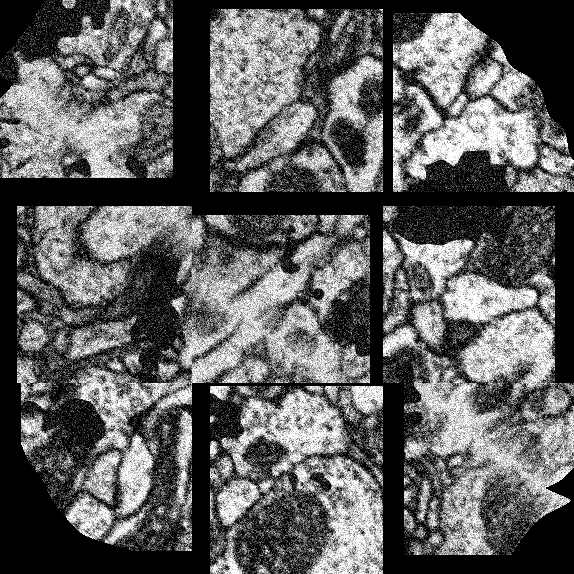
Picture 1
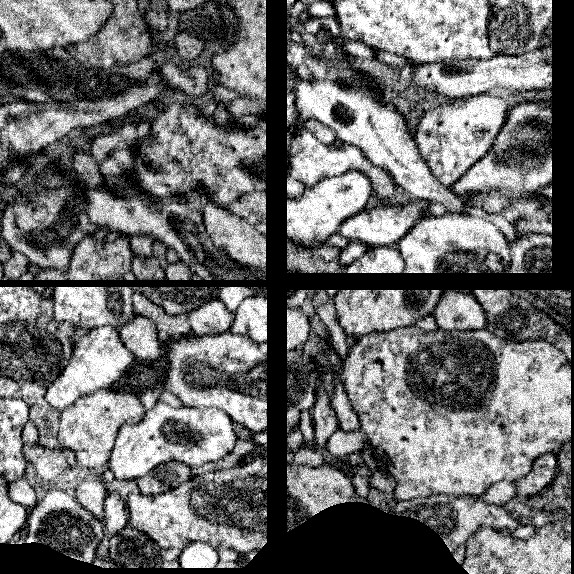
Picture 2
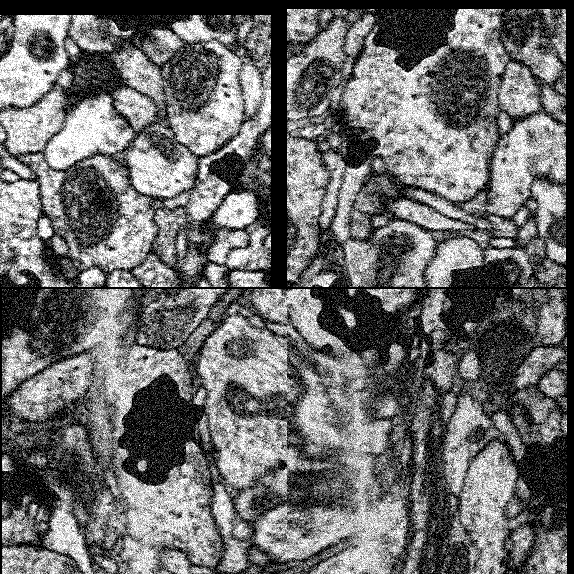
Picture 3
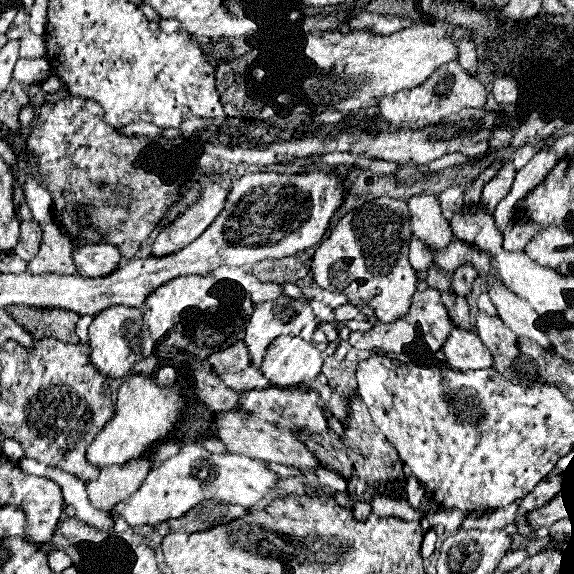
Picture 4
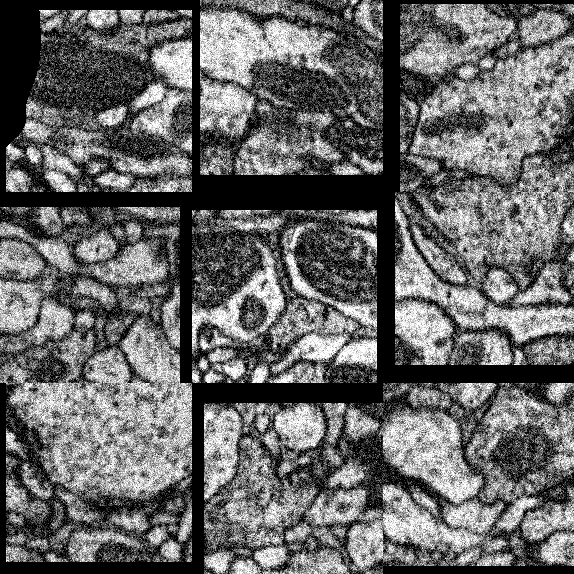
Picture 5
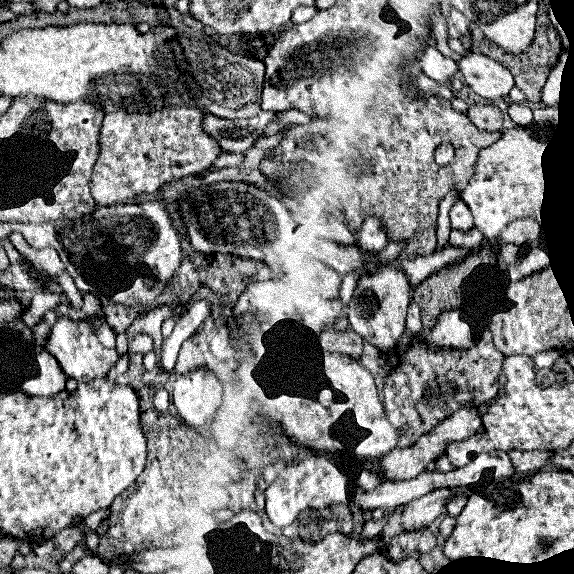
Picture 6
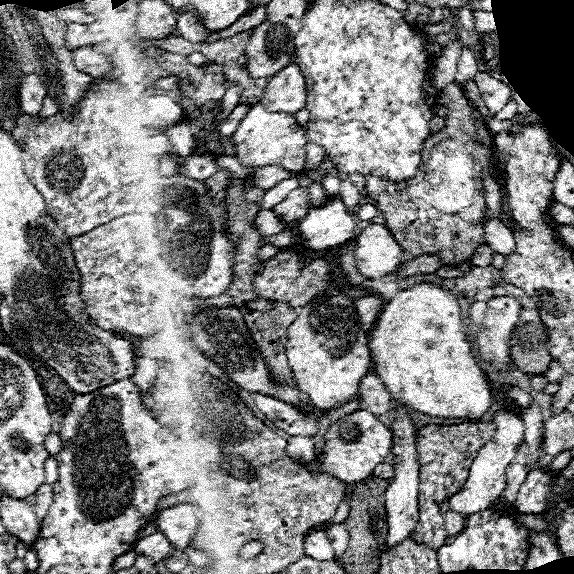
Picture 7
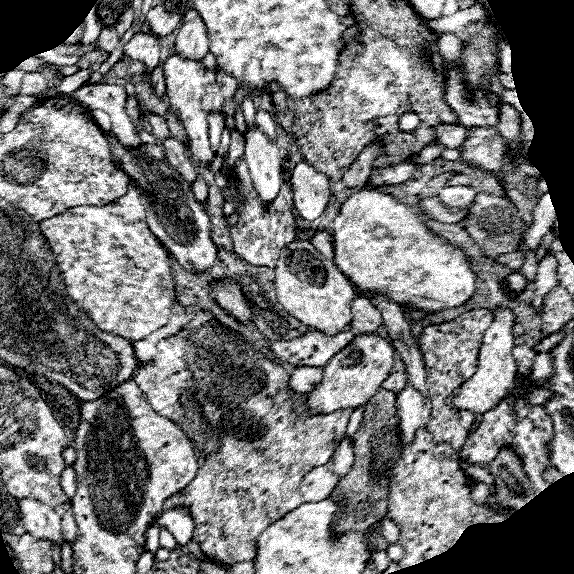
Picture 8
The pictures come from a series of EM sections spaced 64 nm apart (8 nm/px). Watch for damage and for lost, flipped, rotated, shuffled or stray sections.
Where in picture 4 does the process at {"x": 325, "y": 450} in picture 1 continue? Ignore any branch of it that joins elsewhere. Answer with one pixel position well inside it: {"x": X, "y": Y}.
{"x": 429, "y": 320}

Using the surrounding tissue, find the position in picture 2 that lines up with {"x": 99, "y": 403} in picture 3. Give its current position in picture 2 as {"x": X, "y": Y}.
{"x": 447, "y": 91}

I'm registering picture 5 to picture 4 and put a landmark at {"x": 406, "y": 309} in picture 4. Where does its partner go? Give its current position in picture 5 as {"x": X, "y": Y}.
{"x": 171, "y": 342}

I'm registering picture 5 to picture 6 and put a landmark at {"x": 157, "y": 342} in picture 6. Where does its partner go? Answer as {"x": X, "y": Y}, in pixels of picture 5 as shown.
{"x": 247, "y": 372}

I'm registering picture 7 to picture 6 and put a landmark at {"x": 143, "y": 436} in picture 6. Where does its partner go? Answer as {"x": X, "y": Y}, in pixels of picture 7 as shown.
{"x": 388, "y": 182}

